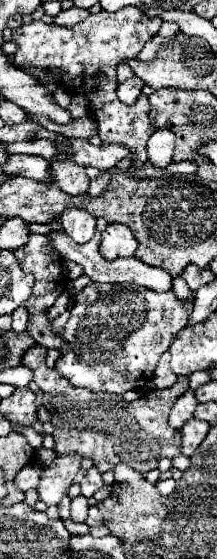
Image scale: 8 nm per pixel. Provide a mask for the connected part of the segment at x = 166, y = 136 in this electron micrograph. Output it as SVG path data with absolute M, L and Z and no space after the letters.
M158 129L156 133L150 135L148 139L148 161L154 167L168 167L172 163L172 153L174 153L174 135L168 129Z

